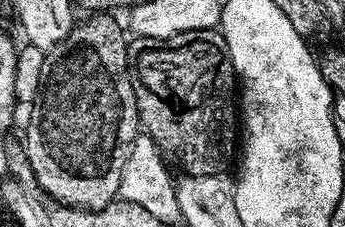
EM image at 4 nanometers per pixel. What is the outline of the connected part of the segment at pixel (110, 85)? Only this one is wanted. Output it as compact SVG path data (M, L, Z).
M86 16L86 19L79 21L77 24L73 25L71 30L58 44L52 47L50 50L46 51L46 59L44 60L44 68L40 71L40 88L38 89L38 95L36 100L28 108L28 114L30 114L30 119L26 122L26 150L24 150L24 156L28 160L28 164L32 168L34 173L34 180L37 189L42 189L44 193L50 198L55 198L53 201L55 203L61 204L63 206L72 206L75 210L103 210L105 206L110 205L111 202L118 198L118 189L120 188L120 172L124 170L124 160L128 160L128 152L132 148L134 138L140 133L140 123L138 121L138 109L136 108L136 96L132 92L132 84L128 80L128 75L126 72L126 47L128 45L127 35L124 33L122 35L122 30L118 27L118 22L114 16Z

